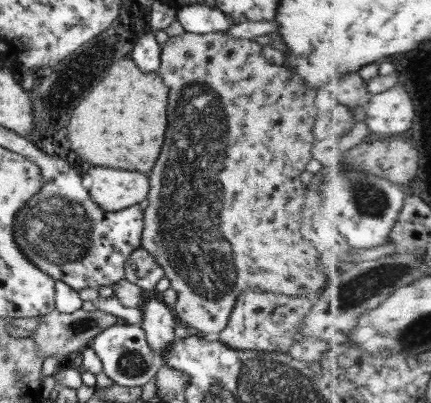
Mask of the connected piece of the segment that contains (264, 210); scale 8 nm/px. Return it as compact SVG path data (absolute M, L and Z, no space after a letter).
M184 32L182 35L168 37L165 44L160 46L160 64L156 73L168 89L167 123L159 157L147 173L148 192L141 208L143 227L140 247L154 257L164 271L164 277L169 280L170 288L176 293L175 303L171 307L177 322L192 327L202 336L219 334L224 329L235 307L236 297L243 290L253 288L266 294L303 295L321 290L319 287L324 285L327 276L318 262L320 236L311 229L308 213L311 191L306 182L309 170L318 161L322 150L314 139L312 127L323 99L315 89L303 84L290 69L268 63L260 54L262 46L254 42L254 38L231 37L224 32Z

